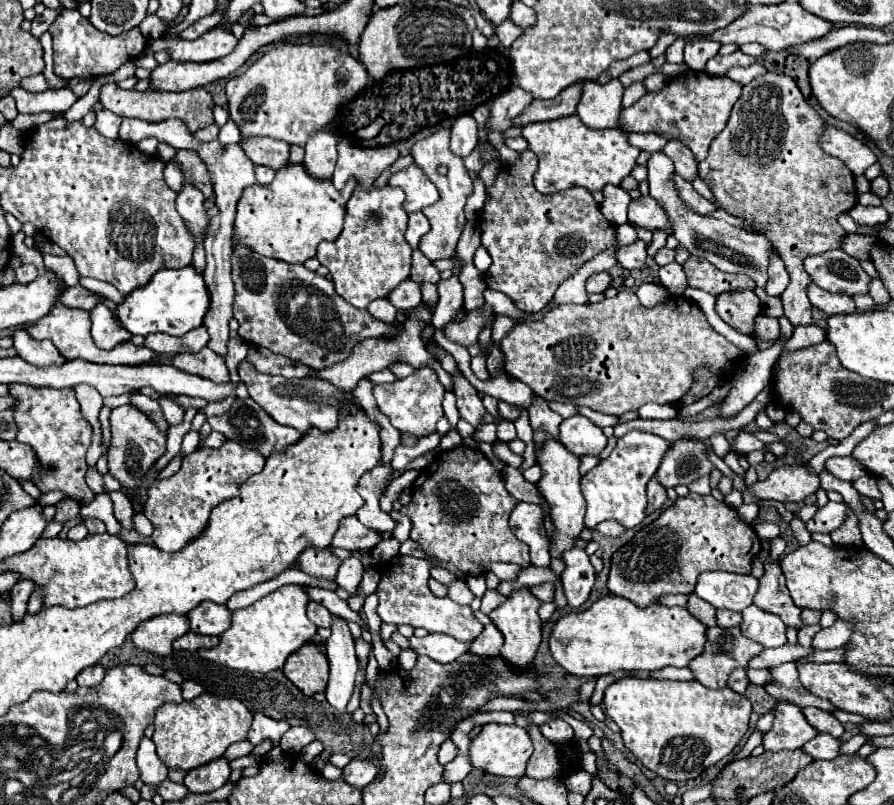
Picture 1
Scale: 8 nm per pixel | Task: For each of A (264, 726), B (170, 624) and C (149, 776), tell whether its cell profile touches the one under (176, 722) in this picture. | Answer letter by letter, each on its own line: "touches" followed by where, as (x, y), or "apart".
A: touches (250, 725)
B: apart
C: touches (158, 754)

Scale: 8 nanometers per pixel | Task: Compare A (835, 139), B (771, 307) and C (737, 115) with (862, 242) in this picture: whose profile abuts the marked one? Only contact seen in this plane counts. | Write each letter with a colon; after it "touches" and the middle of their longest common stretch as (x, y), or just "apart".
A: apart
B: apart
C: touches (839, 240)

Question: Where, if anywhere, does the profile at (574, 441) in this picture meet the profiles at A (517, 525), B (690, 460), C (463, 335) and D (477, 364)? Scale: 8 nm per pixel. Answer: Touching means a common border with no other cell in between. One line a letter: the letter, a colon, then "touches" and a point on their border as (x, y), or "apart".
A: apart
B: apart
C: apart
D: apart

